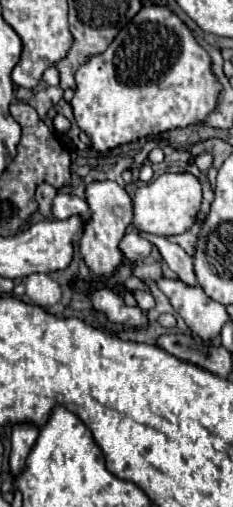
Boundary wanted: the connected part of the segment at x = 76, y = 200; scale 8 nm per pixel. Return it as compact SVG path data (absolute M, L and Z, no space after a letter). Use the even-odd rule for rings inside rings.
M58 193L52 203L52 217L54 219L68 219L74 215L84 217L88 213L88 205L84 199L72 195L72 193Z

